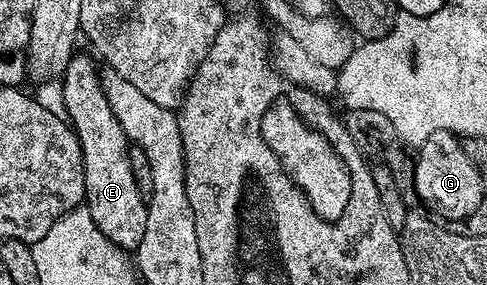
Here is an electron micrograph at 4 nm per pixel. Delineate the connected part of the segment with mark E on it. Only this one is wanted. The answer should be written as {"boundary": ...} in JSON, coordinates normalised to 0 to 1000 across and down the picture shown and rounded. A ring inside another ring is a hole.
{"boundary":[[[156,189],[140,218],[136,249],[123,270],[127,295],[127,365],[136,375],[133,404],[148,439],[160,495],[168,516],[172,554],[172,596],[177,600],[177,695],[172,723],[189,751],[189,779],[197,779],[201,804],[242,870],[253,877],[281,877],[287,863],[287,835],[296,835],[296,793],[304,793],[302,691],[279,653],[279,625],[271,625],[271,582],[267,579],[269,509],[259,488],[246,428],[238,428],[238,400],[230,393],[230,372],[222,372],[222,344],[214,330],[209,270],[203,228],[193,228],[181,200]]]}

